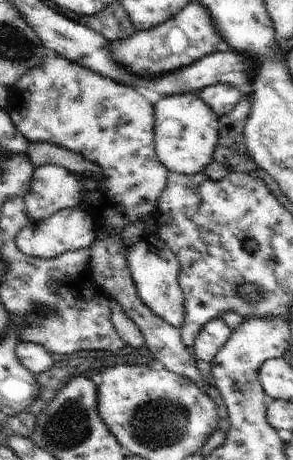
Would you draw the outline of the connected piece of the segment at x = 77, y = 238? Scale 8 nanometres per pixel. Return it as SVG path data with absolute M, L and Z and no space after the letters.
M79 205L57 211L45 219L32 220L17 235L17 245L21 253L37 259L53 259L62 253L91 247L96 237L96 223L93 217Z

